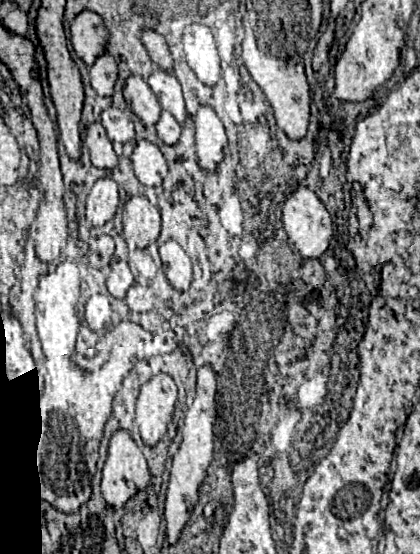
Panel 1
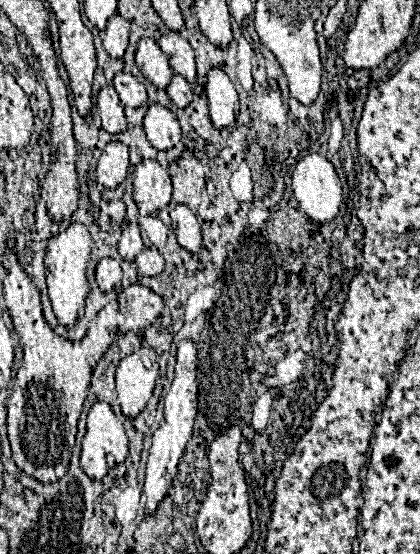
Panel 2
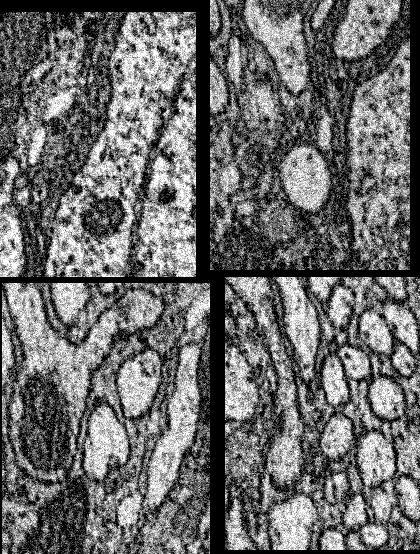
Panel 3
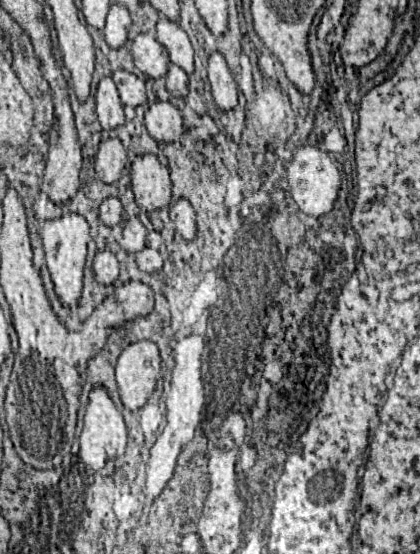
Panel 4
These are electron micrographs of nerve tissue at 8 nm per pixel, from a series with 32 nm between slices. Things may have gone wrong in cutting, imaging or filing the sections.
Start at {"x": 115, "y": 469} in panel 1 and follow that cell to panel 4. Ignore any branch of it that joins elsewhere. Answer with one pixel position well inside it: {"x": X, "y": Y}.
{"x": 103, "y": 426}

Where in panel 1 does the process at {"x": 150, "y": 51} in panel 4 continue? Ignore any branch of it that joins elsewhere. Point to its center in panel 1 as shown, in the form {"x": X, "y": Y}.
{"x": 138, "y": 96}

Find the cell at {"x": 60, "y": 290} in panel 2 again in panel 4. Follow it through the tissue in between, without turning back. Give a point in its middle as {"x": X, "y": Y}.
{"x": 66, "y": 240}

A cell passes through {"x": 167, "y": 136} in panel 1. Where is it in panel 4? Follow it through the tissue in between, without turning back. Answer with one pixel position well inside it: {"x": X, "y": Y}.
{"x": 177, "y": 79}

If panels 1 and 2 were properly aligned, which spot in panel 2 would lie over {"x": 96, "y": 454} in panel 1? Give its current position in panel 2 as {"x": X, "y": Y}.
{"x": 76, "y": 429}

